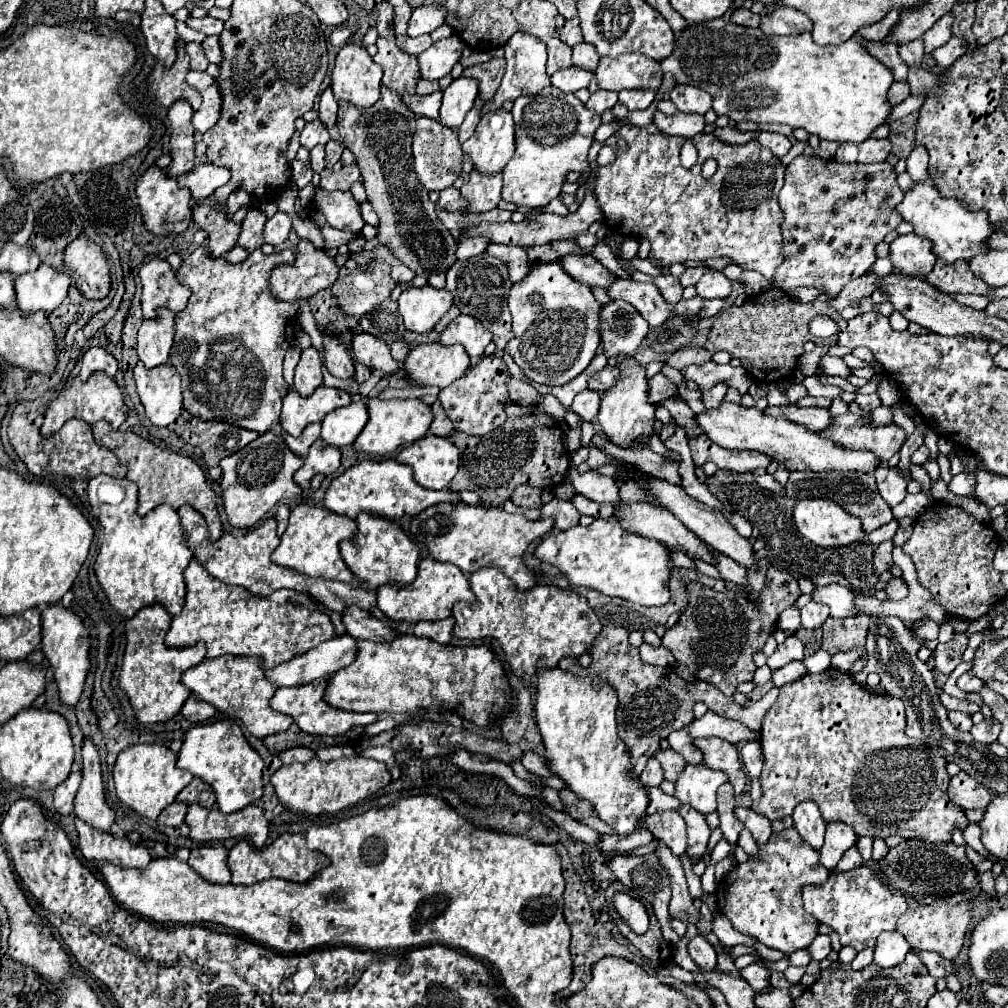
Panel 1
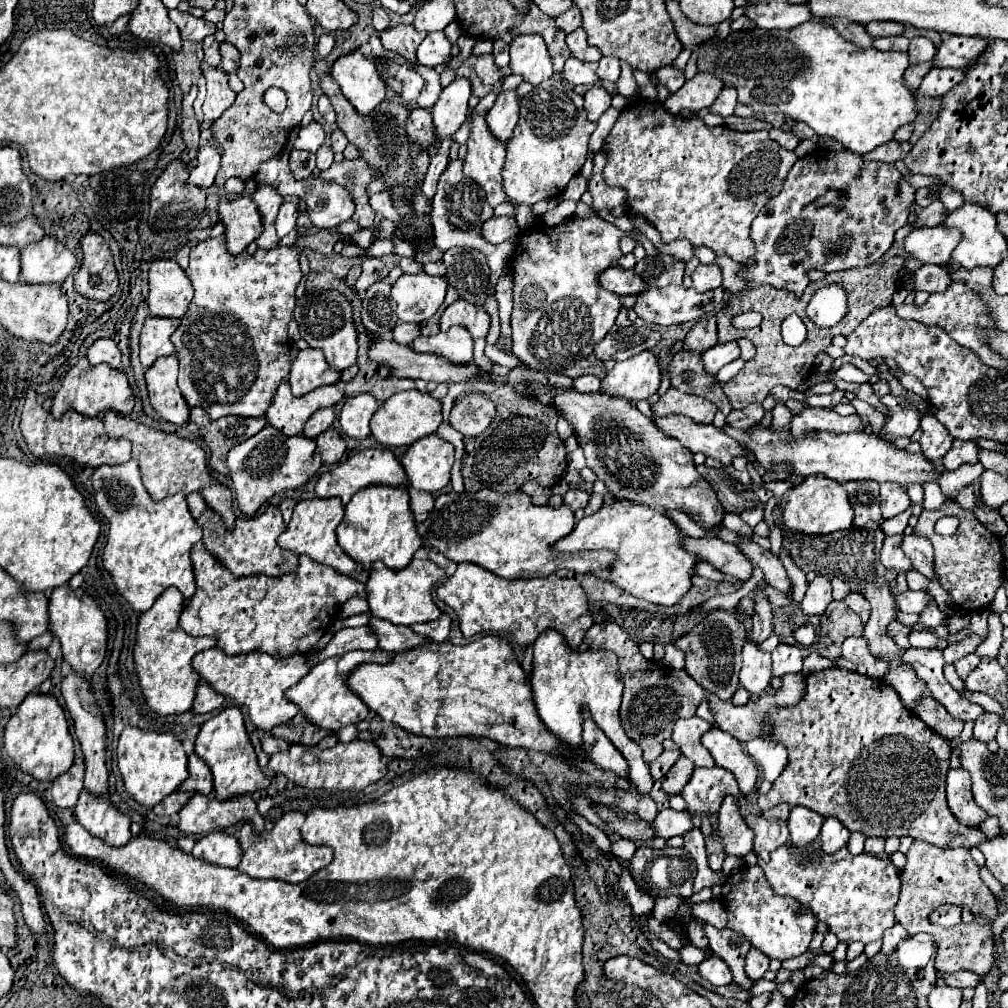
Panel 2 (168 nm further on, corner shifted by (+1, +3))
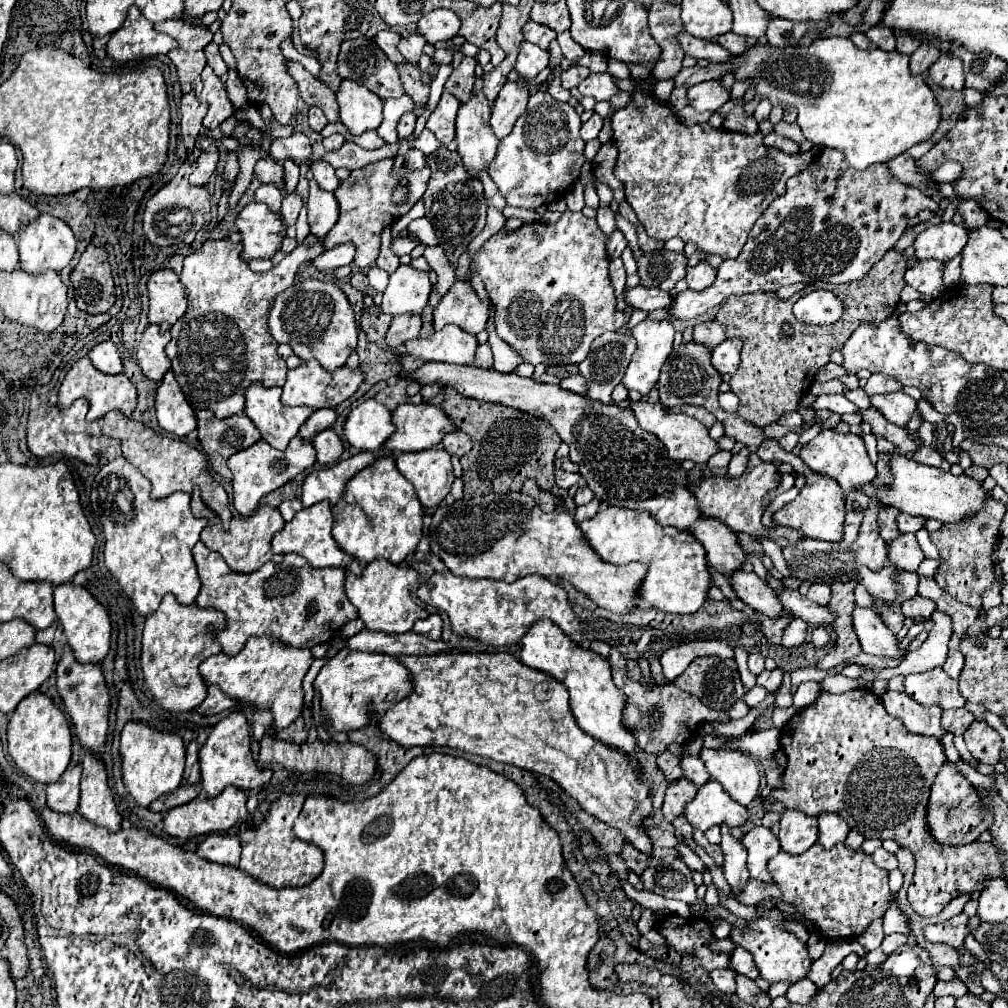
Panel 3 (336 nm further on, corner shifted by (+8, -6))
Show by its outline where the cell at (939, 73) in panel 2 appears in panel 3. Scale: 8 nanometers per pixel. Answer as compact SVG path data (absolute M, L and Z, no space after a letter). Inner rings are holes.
M941 54L941 58L927 70L927 76L945 90L963 90L963 64L959 58Z

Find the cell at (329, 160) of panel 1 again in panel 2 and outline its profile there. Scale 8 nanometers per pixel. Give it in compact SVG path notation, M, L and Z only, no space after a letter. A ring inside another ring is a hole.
M336 129L336 131L330 135L330 143L332 143L334 153L342 153L344 147L348 145L348 139L346 139L346 135L344 135L340 129Z

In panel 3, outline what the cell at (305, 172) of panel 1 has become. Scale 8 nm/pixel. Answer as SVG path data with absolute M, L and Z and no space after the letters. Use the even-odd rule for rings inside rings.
M285 160L283 170L285 170L285 190L287 194L291 194L299 182L299 166L293 160Z

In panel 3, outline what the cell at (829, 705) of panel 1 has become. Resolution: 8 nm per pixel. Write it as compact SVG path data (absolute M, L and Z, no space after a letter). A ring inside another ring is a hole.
M857 688L857 690L851 690L851 692L843 692L843 694L831 694L831 692L821 692L819 698L807 706L807 708L801 708L781 730L781 750L785 752L787 756L787 766L785 766L785 772L783 772L783 784L781 788L773 788L769 798L763 800L763 802L781 802L785 806L785 810L793 808L793 810L801 810L809 816L821 816L825 812L833 812L833 814L839 814L849 826L851 830L857 830L857 832L863 832L865 838L877 838L877 840L895 840L899 846L905 846L909 848L913 854L915 854L915 860L919 864L919 870L915 870L915 876L911 880L911 886L909 886L909 902L911 902L911 908L921 914L921 916L935 916L939 914L947 902L951 902L955 896L961 896L961 894L971 894L975 890L981 890L983 888L983 880L987 876L1003 876L1003 870L1001 870L1001 860L997 858L997 848L991 846L991 844L983 844L983 842L971 842L971 844L965 844L965 846L945 846L945 844L939 844L933 834L929 834L929 824L927 824L927 806L929 806L929 790L931 790L931 784L937 776L937 772L941 770L941 766L947 762L945 758L945 752L943 752L943 746L937 738L927 738L927 736L919 736L919 734L909 734L905 730L905 726L901 724L901 720L893 718L887 714L883 702L871 694L869 690L865 688Z

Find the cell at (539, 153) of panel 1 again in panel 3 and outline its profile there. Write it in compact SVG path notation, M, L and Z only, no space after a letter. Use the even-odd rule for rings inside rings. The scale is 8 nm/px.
M549 92L529 96L527 110L515 122L513 132L499 142L497 158L489 166L489 176L509 206L539 208L563 198L567 188L579 178L585 162L585 142L579 136L581 118L567 102L557 102Z

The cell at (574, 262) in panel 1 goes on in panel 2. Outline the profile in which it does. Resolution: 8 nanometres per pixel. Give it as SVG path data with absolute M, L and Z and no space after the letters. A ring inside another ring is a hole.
M610 267L600 273L600 285L616 295L638 295L648 289L640 275L620 267Z

